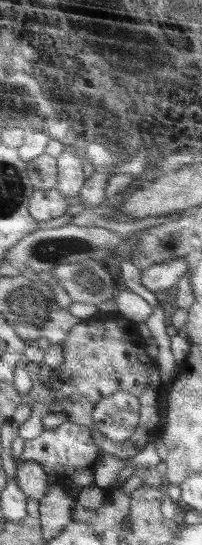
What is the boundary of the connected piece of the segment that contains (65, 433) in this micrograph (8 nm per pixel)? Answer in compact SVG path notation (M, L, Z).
M67 420L55 429L44 429L35 439L26 440L25 445L22 455L16 461L16 467L22 467L24 463L32 461L38 463L47 475L55 474L62 488L70 480L72 485L78 487L79 490L94 489L95 471L99 465L100 452L93 443L90 429L87 426Z

